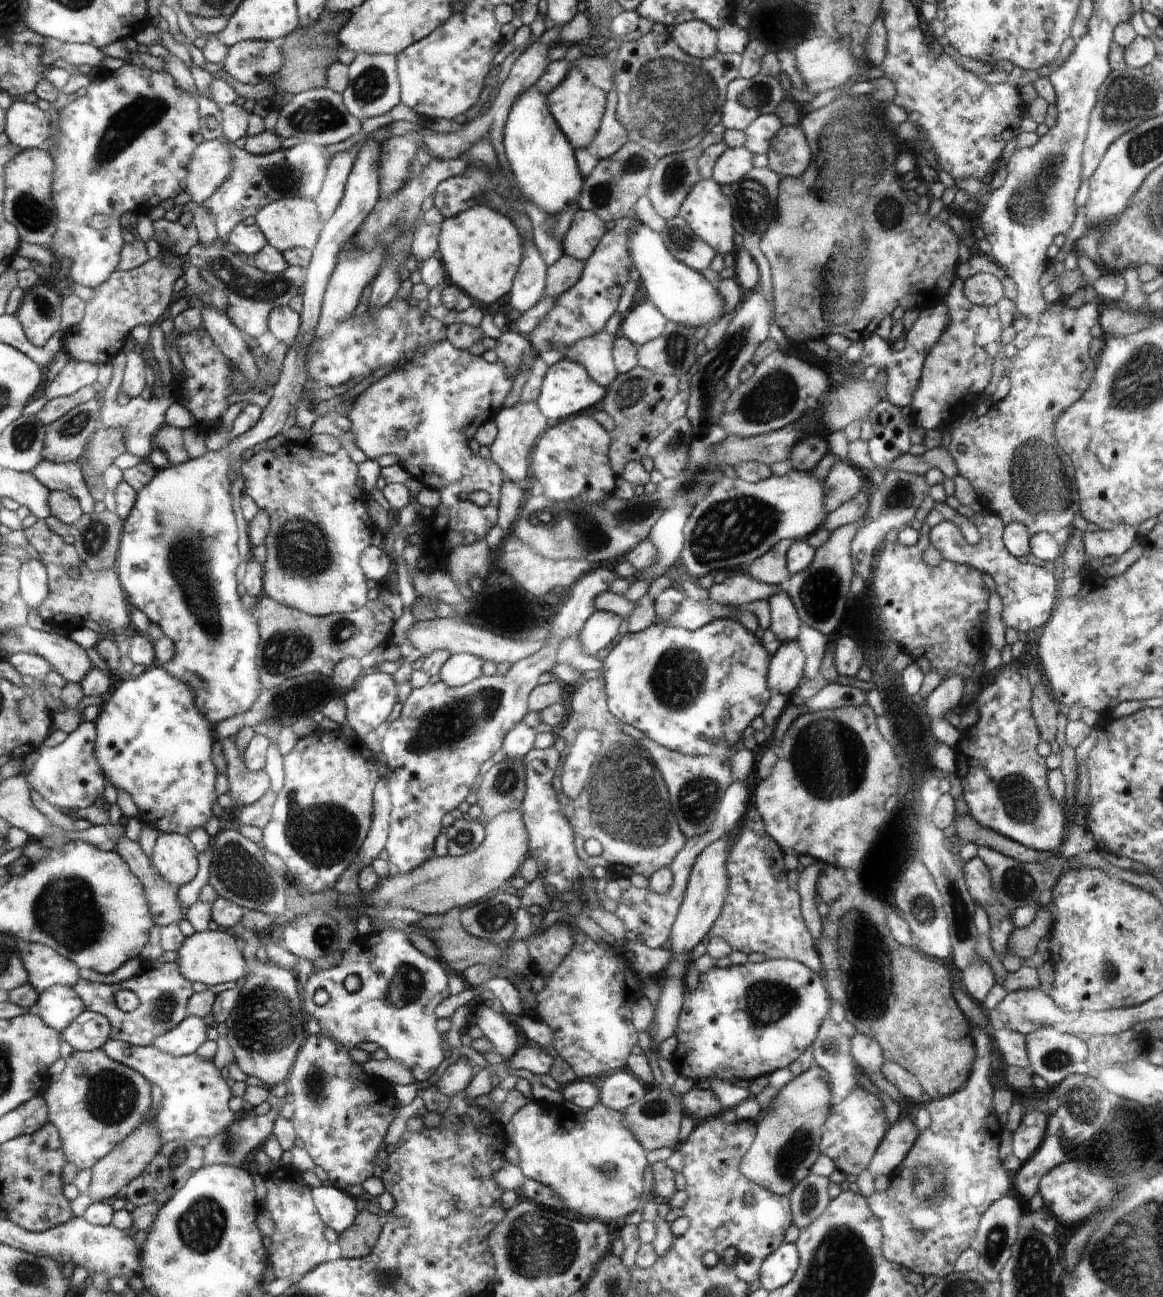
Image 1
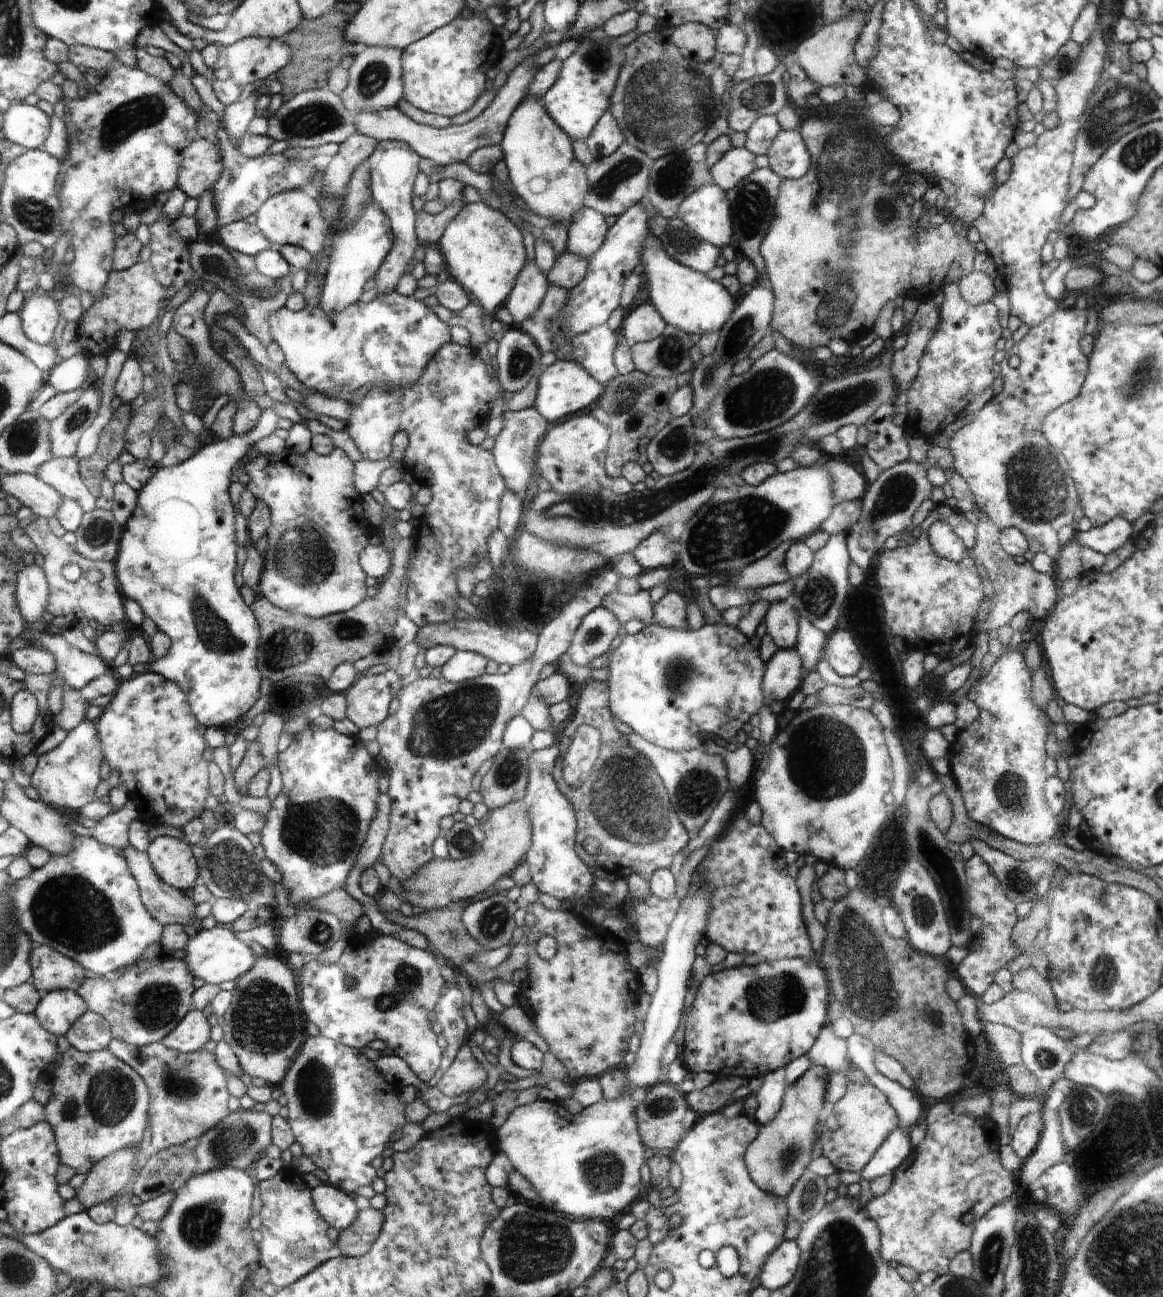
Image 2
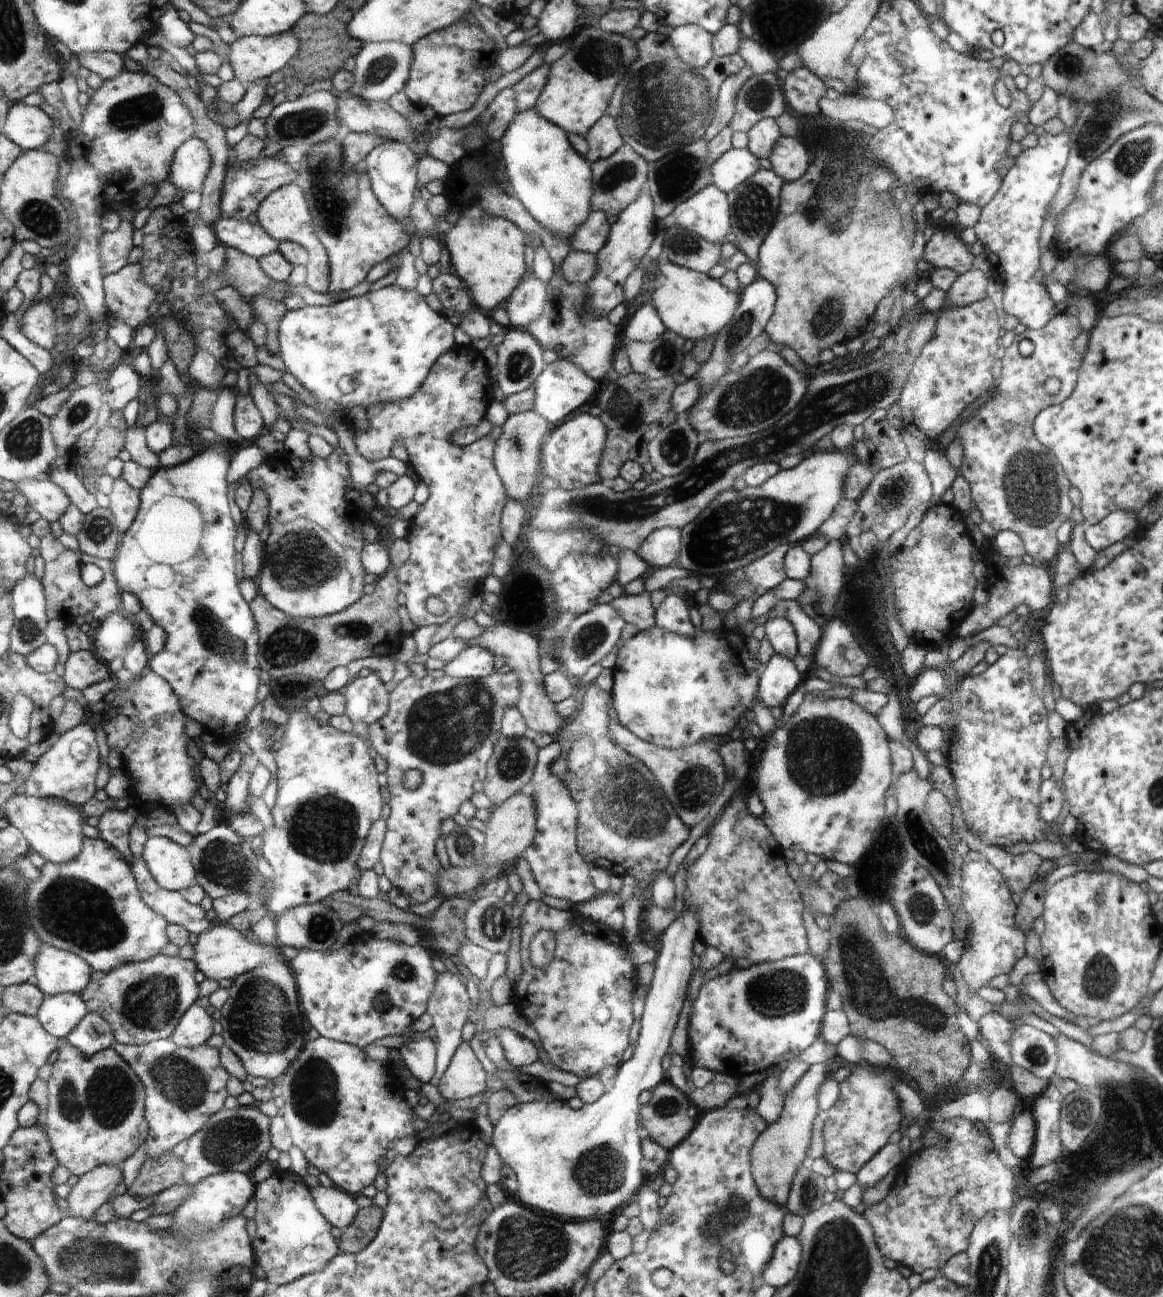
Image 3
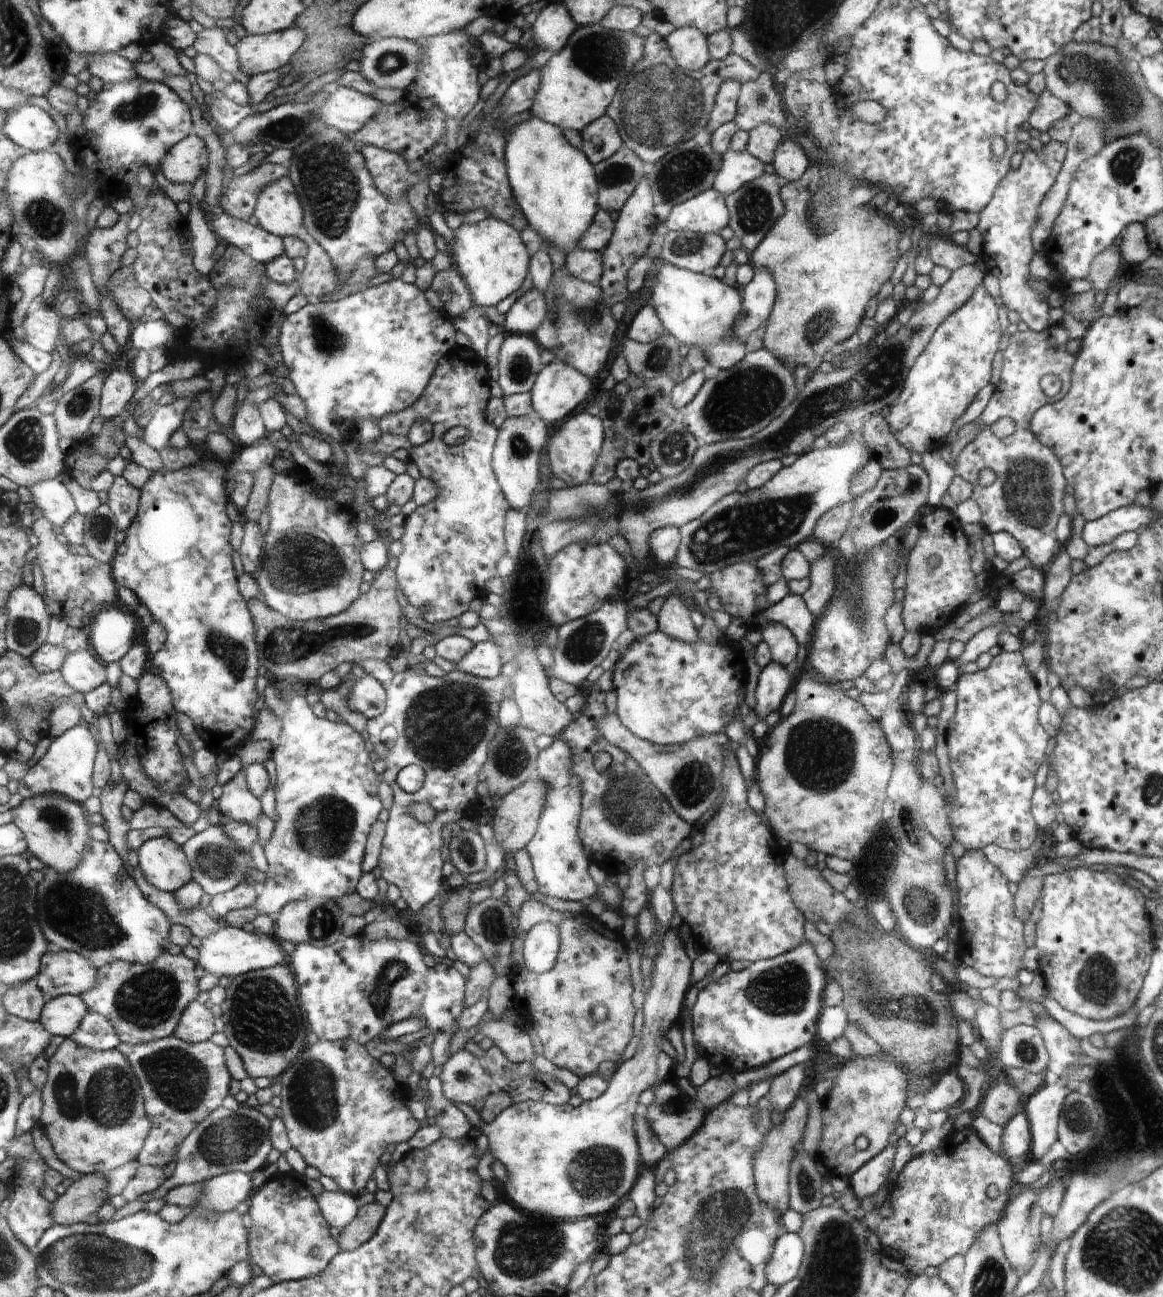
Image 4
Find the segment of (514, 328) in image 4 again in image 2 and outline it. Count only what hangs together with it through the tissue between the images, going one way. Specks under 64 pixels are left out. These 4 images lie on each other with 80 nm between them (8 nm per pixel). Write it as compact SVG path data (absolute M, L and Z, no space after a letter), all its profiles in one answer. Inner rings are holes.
M534 261L522 270L505 306L514 319L514 327L534 317L541 308L549 290L549 280L546 277Z

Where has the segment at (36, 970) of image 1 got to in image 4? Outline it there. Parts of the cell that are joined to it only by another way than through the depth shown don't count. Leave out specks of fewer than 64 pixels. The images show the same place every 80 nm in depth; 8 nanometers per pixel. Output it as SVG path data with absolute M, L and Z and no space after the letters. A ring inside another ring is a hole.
M52 947L36 979L49 1001L62 995L84 996L99 985L99 970L91 958L79 952Z

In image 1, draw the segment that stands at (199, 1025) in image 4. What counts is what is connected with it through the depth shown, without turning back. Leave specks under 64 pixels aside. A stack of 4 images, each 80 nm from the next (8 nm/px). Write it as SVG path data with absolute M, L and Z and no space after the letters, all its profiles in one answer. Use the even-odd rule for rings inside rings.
M189 1015L180 1025L157 1038L154 1045L164 1049L169 1055L183 1057L195 1053L206 1040L206 1026L201 1018Z

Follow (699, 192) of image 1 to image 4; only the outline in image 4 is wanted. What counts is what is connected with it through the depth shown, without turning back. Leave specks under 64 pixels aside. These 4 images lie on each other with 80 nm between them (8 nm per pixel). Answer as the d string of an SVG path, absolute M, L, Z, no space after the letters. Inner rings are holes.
M714 188L681 202L664 222L658 222L656 235L649 246L649 255L661 256L662 244L668 231L692 231L702 234L720 234L729 225L729 210L725 196Z

